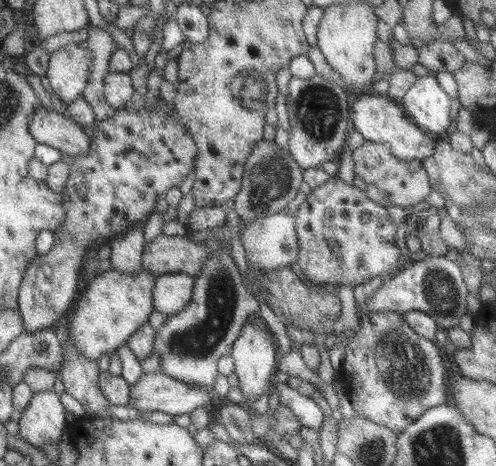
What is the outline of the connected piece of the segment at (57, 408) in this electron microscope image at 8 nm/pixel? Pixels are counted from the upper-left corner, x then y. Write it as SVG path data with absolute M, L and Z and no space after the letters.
M54 390L34 393L29 407L21 412L20 438L42 450L45 444L59 443L65 429L65 409Z

